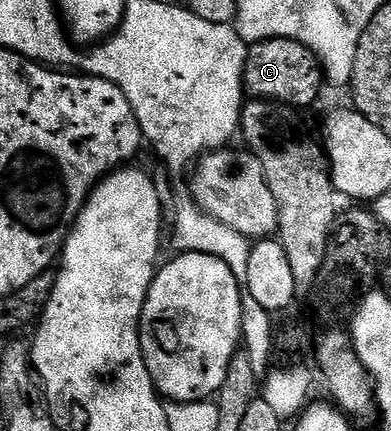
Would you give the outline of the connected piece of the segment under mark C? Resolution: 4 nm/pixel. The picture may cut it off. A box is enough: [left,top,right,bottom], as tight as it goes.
[243,39,323,111]

